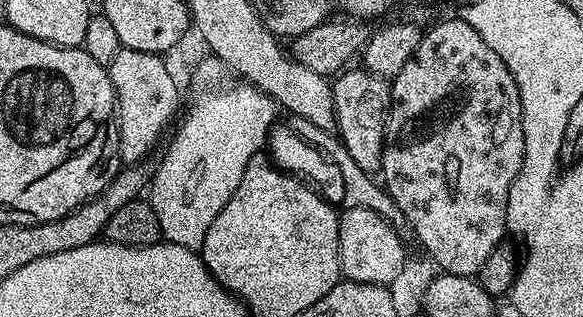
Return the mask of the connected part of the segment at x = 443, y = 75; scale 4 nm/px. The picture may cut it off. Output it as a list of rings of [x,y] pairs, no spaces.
[[[460,18],[445,20],[442,24],[435,25],[430,32],[428,29],[422,35],[415,54],[411,54],[407,66],[403,66],[403,70],[399,70],[399,74],[392,77],[391,80],[391,103],[389,120],[385,124],[385,145],[383,146],[380,175],[385,176],[383,187],[391,194],[395,206],[399,206],[399,210],[405,215],[406,225],[411,232],[413,228],[418,242],[425,247],[426,254],[441,267],[438,269],[442,273],[450,272],[456,276],[476,277],[480,273],[481,267],[487,262],[487,258],[491,258],[495,249],[502,247],[504,240],[501,239],[507,236],[505,226],[507,198],[511,186],[523,166],[524,157],[525,135],[521,125],[521,95],[517,89],[515,78],[511,74],[511,70],[507,70],[503,58],[499,58],[499,54],[495,54],[495,50],[491,50],[491,46],[487,46],[487,42],[483,42],[483,38],[479,38],[475,29],[467,26],[467,22]]]

